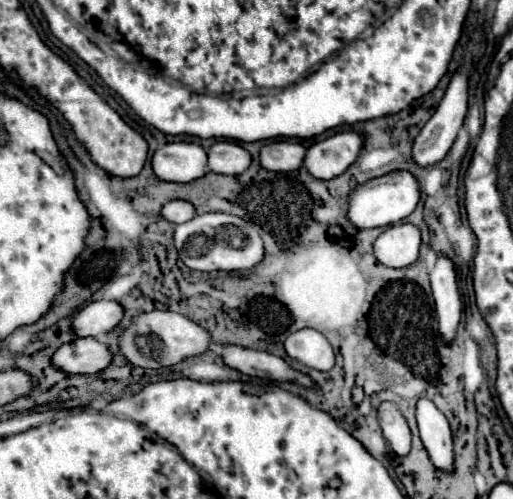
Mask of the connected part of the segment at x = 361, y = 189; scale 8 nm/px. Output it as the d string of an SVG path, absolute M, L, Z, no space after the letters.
M392 171L388 175L370 179L364 185L358 185L356 189L352 189L348 195L348 201L346 201L348 203L346 217L358 229L388 227L388 225L394 225L394 223L402 221L404 217L408 217L416 209L418 201L420 201L420 189L418 189L418 181L412 177L412 173Z

